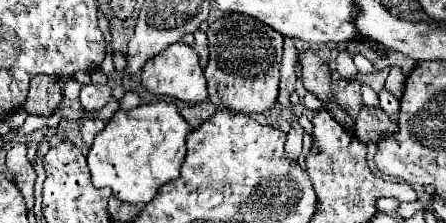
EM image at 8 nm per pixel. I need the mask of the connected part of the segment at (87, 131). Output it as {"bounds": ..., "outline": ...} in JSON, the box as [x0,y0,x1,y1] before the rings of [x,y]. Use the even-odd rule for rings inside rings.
{"bounds":[82,119,106,147],"outline":[[[84,119],[82,121],[82,139],[84,139],[84,143],[90,147],[92,145],[92,141],[94,141],[94,137],[102,131],[106,127],[106,123],[104,121],[100,121],[100,119]]]}

